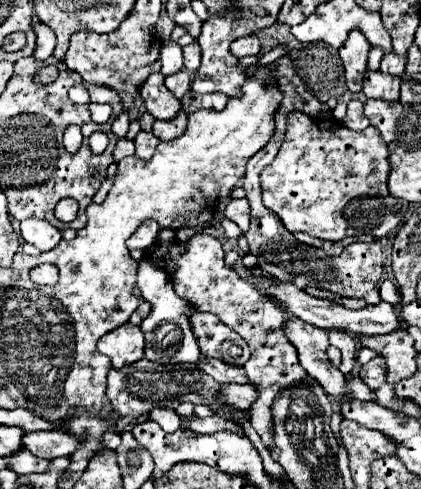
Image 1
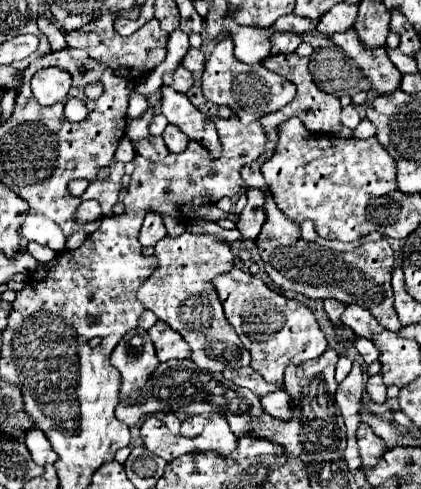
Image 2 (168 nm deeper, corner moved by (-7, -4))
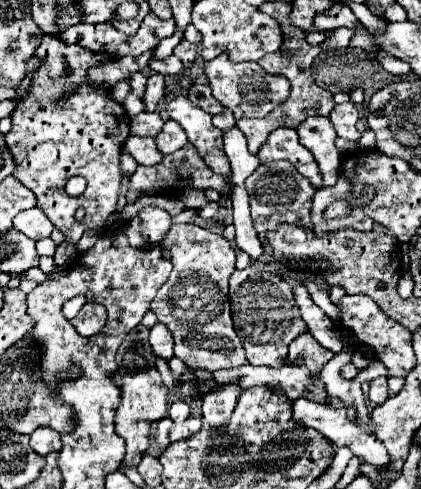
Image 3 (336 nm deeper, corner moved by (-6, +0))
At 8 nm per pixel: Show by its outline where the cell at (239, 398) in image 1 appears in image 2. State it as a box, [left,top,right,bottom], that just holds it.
[260,390,292,420]

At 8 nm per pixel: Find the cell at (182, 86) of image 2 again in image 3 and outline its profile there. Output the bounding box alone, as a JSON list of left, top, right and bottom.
[149,56,183,76]

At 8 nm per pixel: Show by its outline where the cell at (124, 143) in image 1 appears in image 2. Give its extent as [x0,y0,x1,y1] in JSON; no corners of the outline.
[126,108,152,144]

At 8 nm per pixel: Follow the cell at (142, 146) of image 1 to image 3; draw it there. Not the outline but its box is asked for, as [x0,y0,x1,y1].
[127,136,163,166]

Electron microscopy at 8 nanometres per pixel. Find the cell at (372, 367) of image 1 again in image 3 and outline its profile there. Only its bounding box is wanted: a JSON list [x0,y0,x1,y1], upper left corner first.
[369,378,389,404]

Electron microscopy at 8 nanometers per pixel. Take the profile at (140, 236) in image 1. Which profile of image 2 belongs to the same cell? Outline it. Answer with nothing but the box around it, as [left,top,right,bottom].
[140,214,166,248]

